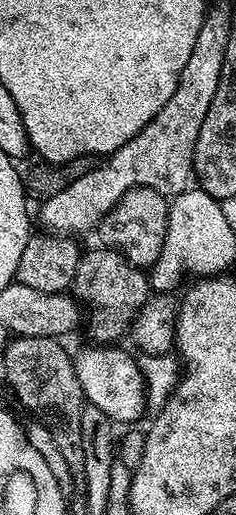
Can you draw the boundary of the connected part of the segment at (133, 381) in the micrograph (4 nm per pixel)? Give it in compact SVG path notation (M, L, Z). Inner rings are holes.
M90 344L87 350L73 355L76 376L80 380L82 397L89 405L100 408L116 424L134 424L142 413L148 410L146 385L138 367L135 355L117 350L114 344Z

